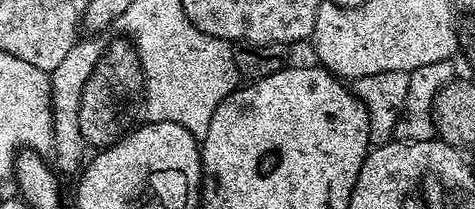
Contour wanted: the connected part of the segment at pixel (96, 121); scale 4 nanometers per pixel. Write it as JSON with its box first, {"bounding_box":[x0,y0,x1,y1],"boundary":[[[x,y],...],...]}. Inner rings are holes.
{"bounding_box":[78,41,144,148],"boundary":[[[119,41],[106,46],[82,88],[78,124],[85,143],[89,147],[96,146],[92,148],[112,146],[119,138],[124,137],[133,129],[137,121],[136,114],[138,118],[142,110],[144,69],[140,66],[140,57],[131,41]]]}

